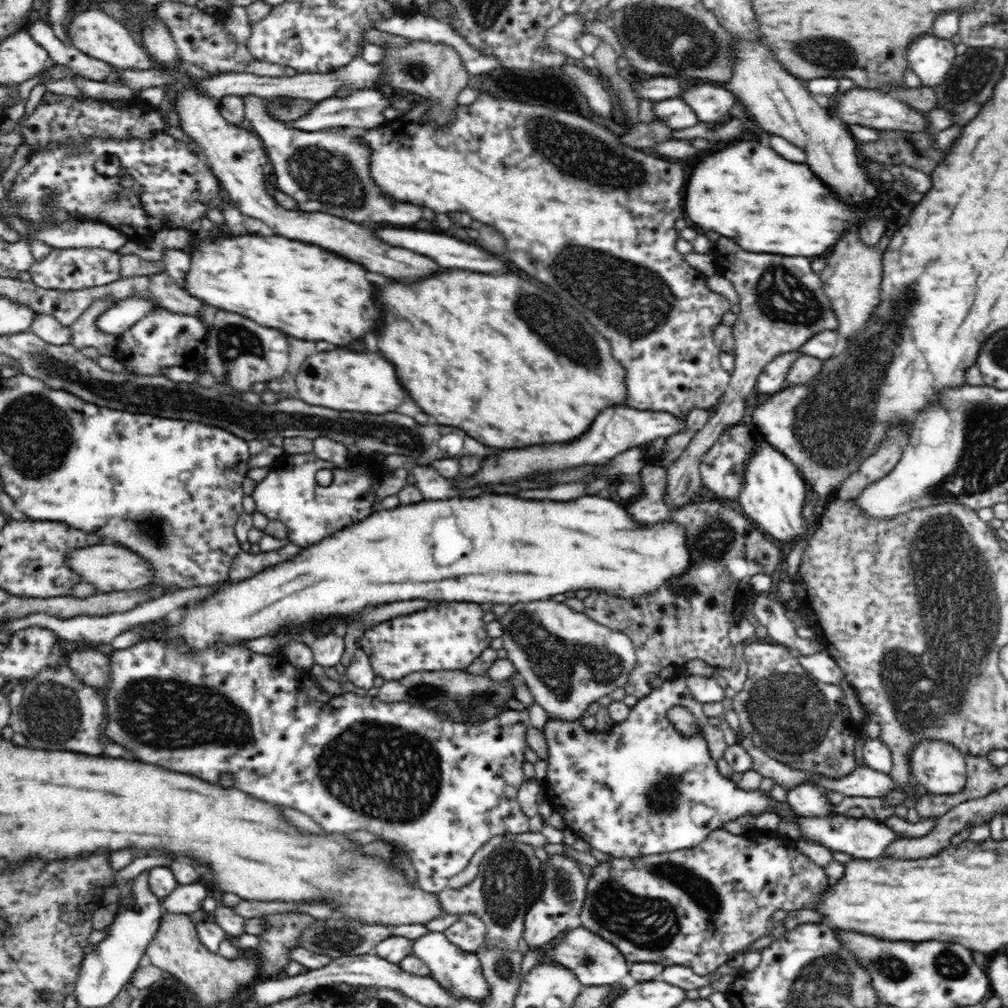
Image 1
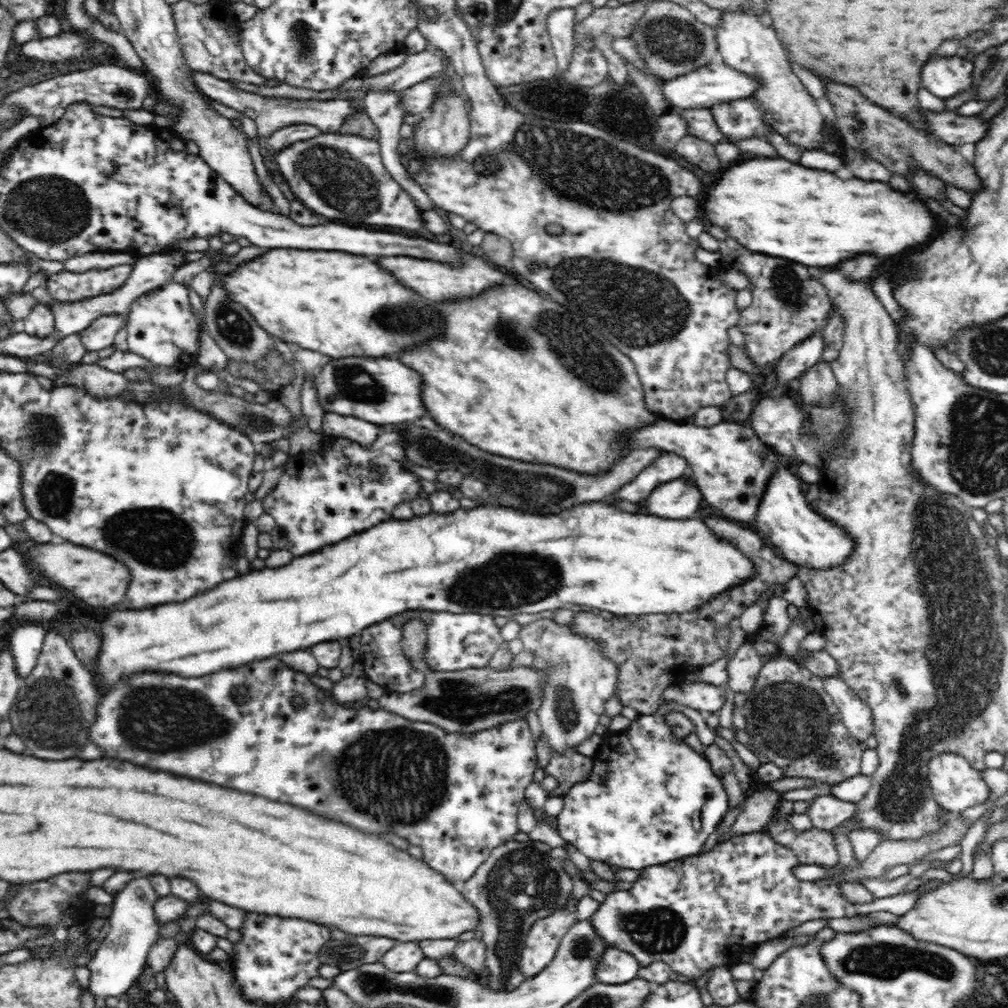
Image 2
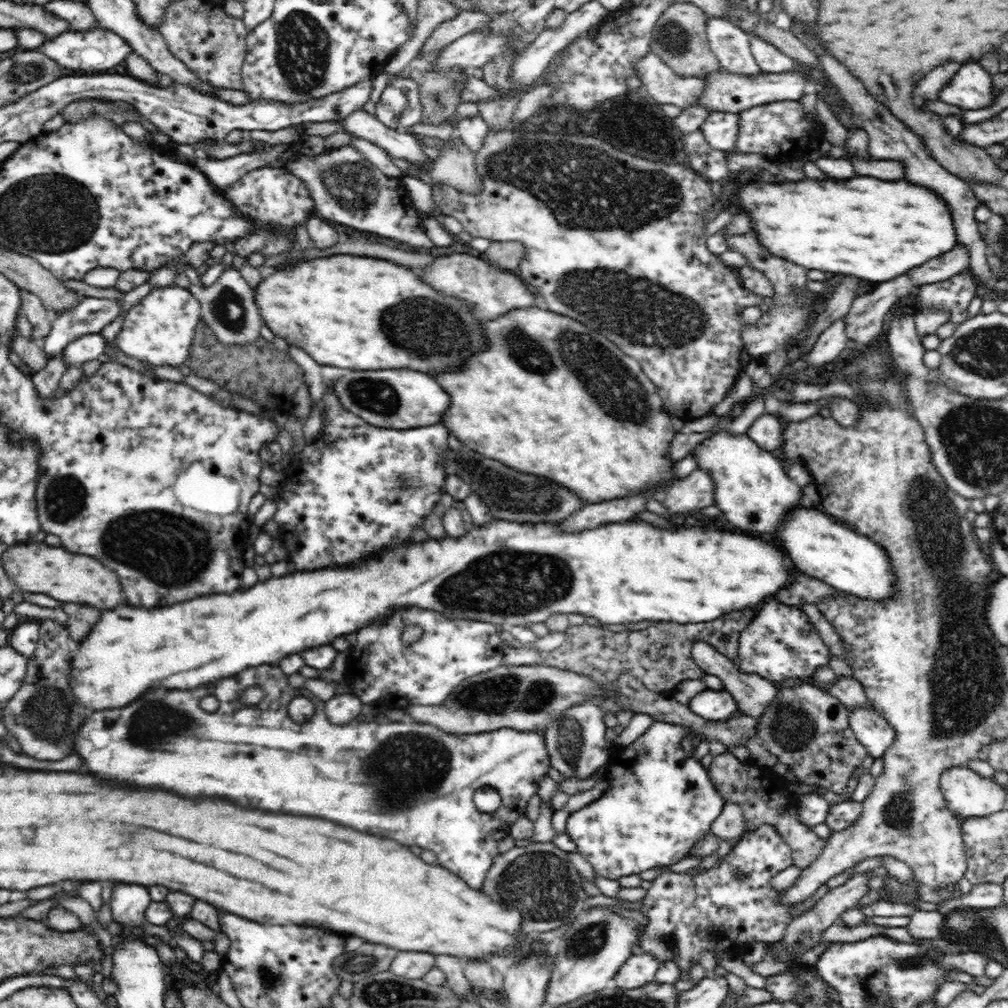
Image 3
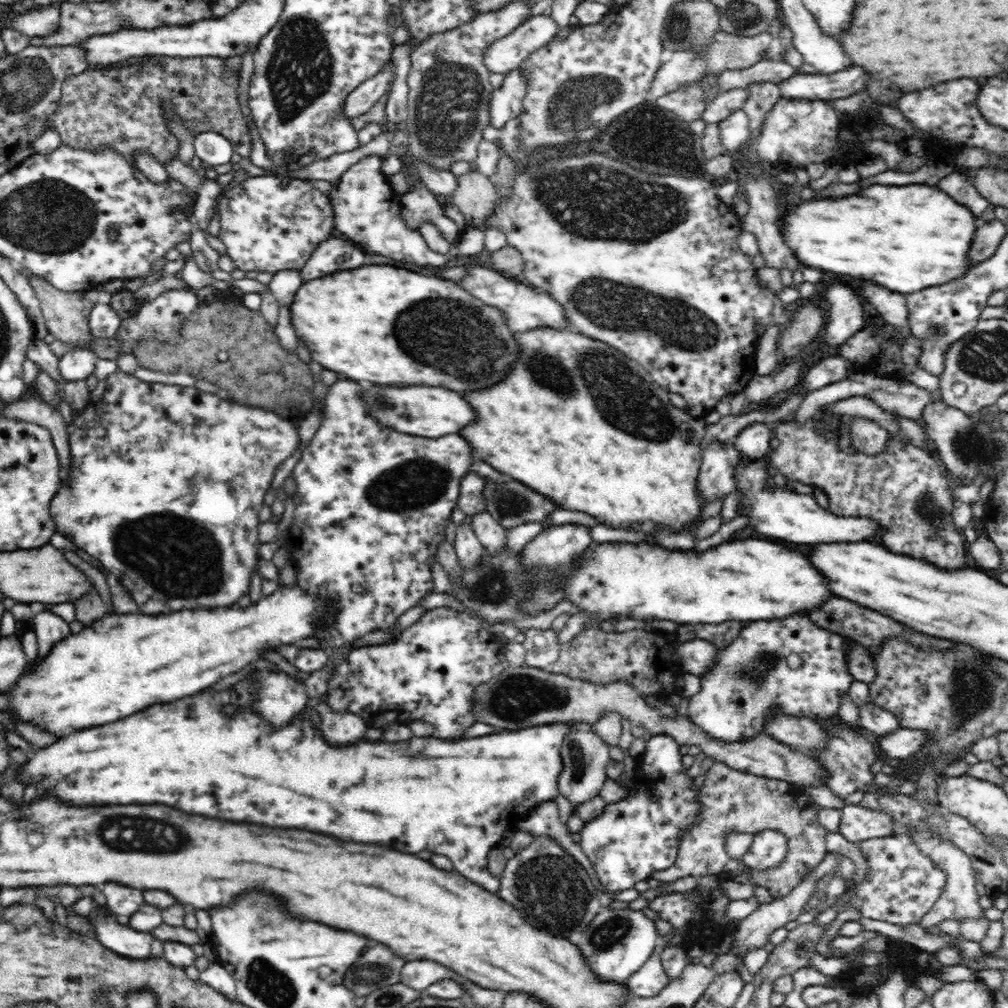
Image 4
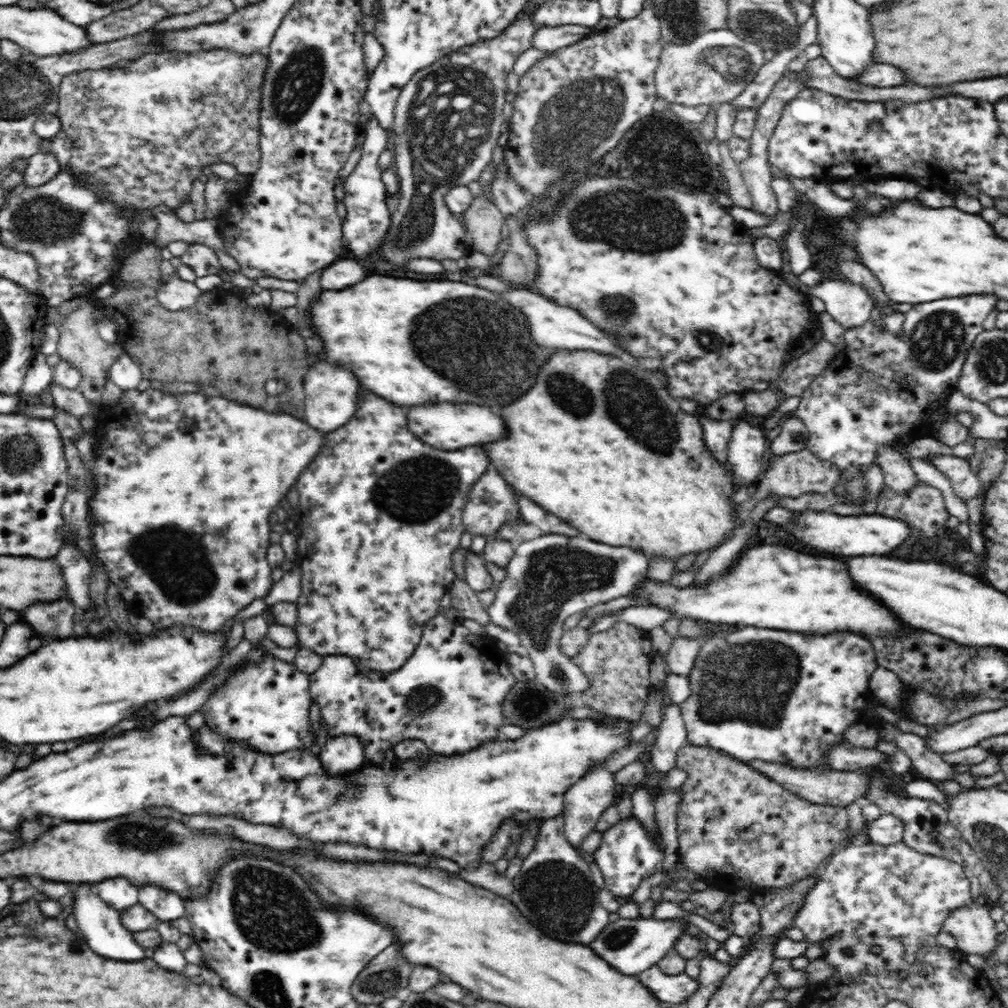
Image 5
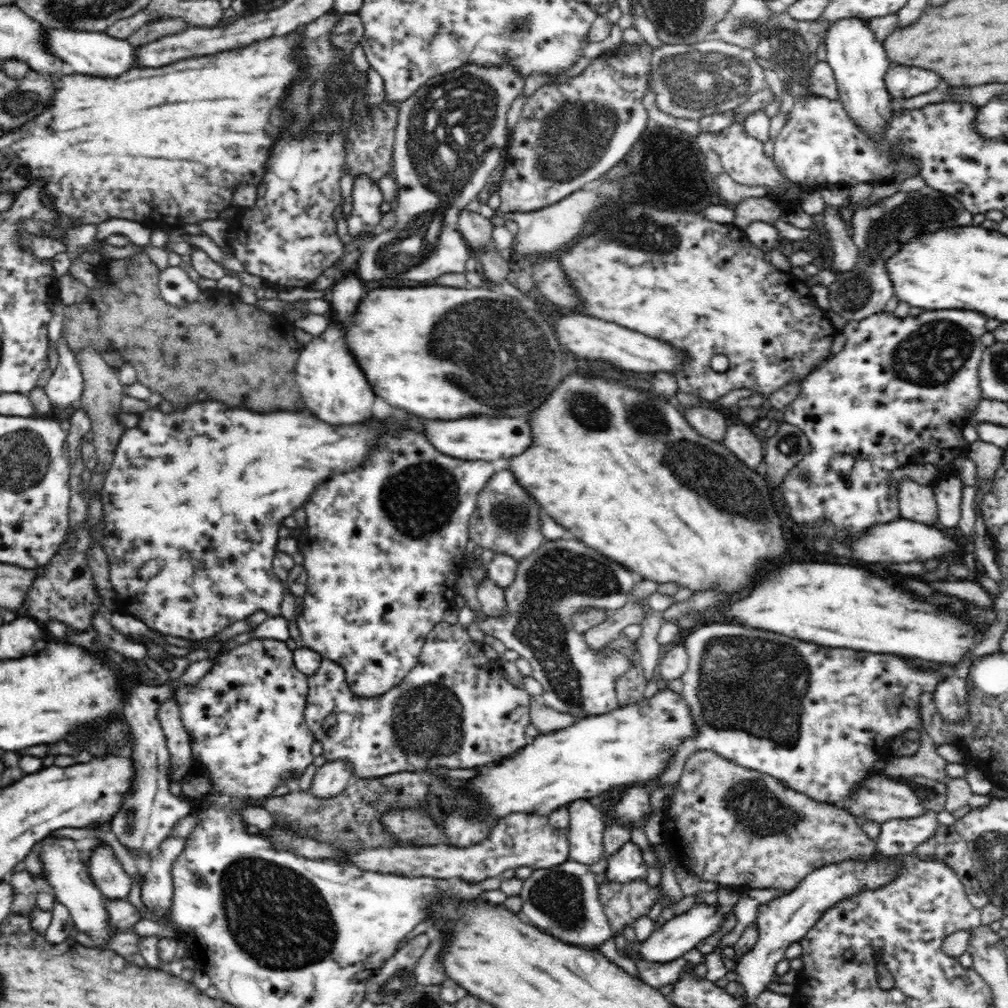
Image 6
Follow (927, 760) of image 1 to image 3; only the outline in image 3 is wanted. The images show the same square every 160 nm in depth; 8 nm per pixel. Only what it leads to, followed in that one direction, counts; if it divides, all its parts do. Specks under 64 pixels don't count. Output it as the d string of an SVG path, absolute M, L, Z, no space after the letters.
M954 766L940 776L946 807L957 818L990 816L1005 809L1007 792L993 778L980 776L969 766Z

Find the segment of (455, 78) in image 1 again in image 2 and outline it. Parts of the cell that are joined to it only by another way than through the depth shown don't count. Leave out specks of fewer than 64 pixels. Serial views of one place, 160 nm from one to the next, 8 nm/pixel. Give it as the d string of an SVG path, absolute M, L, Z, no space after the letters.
M452 90L436 96L430 111L425 113L422 122L414 127L414 150L423 156L439 156L439 158L452 158L456 156L470 140L469 115L464 107L464 100Z

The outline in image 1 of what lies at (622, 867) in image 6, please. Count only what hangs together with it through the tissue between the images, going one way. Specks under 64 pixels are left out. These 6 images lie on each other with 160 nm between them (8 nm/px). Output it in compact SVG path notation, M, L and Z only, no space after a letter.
M686 675L669 677L668 679L662 680L660 688L654 688L652 692L648 692L648 696L638 699L636 705L634 705L629 712L628 717L621 723L614 724L610 730L603 732L590 732L586 731L582 727L581 720L574 720L574 722L568 722L567 720L552 720L548 718L548 722L544 724L544 735L546 735L546 745L548 745L548 757L546 761L548 763L548 772L546 772L546 778L542 782L542 787L545 789L545 799L552 804L553 810L559 812L563 817L563 823L565 828L569 828L576 834L578 839L582 839L590 844L591 848L596 848L596 850L606 853L614 858L640 858L647 855L656 855L657 853L663 854L666 852L675 852L680 850L680 848L694 848L698 846L700 842L704 842L708 835L720 829L725 822L730 822L730 820L737 819L744 814L753 813L755 816L758 816L760 813L768 810L775 810L779 813L779 816L782 819L788 819L788 821L794 821L800 831L802 831L802 838L810 839L811 841L818 842L828 849L836 852L842 852L856 859L865 859L873 860L878 859L880 856L883 856L884 849L896 839L901 839L906 836L897 836L893 830L890 830L882 821L876 821L872 818L866 816L861 819L854 819L853 817L847 817L846 814L835 814L831 816L824 816L824 818L806 818L805 816L799 816L788 803L780 803L776 801L773 797L766 796L762 794L759 790L742 790L736 786L736 783L726 776L722 776L717 767L717 762L711 757L711 752L708 748L708 743L703 737L701 730L699 733L692 735L691 737L684 737L681 735L678 730L666 719L666 712L673 706L684 706L688 708L690 712L695 716L697 722L700 722L700 726L706 724L706 714L702 711L702 704L697 700L694 700L694 697L690 694L690 689L686 684Z

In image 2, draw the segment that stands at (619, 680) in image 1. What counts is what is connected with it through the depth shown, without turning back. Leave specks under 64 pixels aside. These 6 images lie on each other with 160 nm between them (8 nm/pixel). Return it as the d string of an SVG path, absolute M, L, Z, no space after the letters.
M538 619L522 625L518 638L522 640L524 651L535 653L535 659L547 661L544 673L548 680L542 686L544 702L538 708L537 716L541 724L541 734L548 741L554 754L576 753L578 746L590 738L605 713L608 698L615 694L617 664L602 653L599 640L578 636L569 625L556 624L552 619Z

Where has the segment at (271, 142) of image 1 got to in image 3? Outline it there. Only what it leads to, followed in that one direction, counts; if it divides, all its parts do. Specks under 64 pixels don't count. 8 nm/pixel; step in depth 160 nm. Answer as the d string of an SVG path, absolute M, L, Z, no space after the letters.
M346 145L339 149L324 150L314 157L295 154L286 161L287 169L298 177L310 191L315 210L327 220L344 224L348 228L374 234L398 244L406 244L410 250L432 250L434 244L426 236L420 224L420 212L416 210L410 194L401 178L386 177L361 152Z

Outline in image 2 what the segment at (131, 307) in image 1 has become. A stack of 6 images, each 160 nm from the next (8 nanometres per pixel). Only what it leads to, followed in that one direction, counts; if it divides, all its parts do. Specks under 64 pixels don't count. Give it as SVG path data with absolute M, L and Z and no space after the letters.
M104 314L96 318L86 330L79 333L84 348L88 352L94 352L111 346L114 336L125 327L126 321L127 314Z

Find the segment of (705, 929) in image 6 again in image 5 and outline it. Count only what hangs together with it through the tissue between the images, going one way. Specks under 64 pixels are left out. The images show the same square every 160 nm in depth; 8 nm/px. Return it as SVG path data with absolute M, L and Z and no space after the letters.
M640 917L635 920L624 920L619 918L608 924L598 937L592 938L588 946L591 946L598 956L607 960L608 964L618 969L620 973L637 977L640 972L660 962L686 930L687 922L684 919L655 920Z

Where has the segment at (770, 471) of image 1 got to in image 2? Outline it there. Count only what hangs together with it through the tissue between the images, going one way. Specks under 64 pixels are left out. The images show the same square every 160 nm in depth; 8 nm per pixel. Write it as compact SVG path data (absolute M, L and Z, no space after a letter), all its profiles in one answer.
M788 462L778 464L761 497L756 526L765 540L790 563L816 570L830 570L846 562L854 550L854 543L844 529L825 520L816 512L815 506L806 501L805 487L792 465Z

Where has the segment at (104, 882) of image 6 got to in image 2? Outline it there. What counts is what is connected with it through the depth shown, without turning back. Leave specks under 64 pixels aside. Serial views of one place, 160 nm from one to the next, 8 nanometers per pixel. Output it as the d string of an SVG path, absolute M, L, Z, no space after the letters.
M147 878L128 882L126 887L113 897L109 916L110 932L99 944L93 959L87 963L91 975L86 990L94 997L99 996L104 999L120 997L135 984L143 972L150 948L160 937L159 930L163 925L163 922L158 921L153 909L159 897Z

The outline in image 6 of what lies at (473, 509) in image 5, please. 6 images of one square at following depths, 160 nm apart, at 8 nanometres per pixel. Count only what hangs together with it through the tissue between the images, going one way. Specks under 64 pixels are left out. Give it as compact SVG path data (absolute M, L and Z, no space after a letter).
M510 469L495 472L477 495L477 508L468 524L470 538L495 554L507 554L520 562L524 556L536 552L546 538L540 527L543 511L539 503L516 482Z

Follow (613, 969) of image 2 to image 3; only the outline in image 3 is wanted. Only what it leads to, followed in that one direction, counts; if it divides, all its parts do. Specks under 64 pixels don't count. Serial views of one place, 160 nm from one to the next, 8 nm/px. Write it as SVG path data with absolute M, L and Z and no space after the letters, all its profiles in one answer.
M647 952L630 956L616 972L616 987L628 991L644 987L644 984L654 981L660 963L654 955Z

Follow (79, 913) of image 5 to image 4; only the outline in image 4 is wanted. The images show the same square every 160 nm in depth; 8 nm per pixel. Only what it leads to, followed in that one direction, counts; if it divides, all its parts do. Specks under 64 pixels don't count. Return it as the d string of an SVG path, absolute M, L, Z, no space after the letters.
M94 906L86 918L94 927L94 937L102 946L129 959L149 959L154 937L125 926L123 918L116 916L106 906Z

